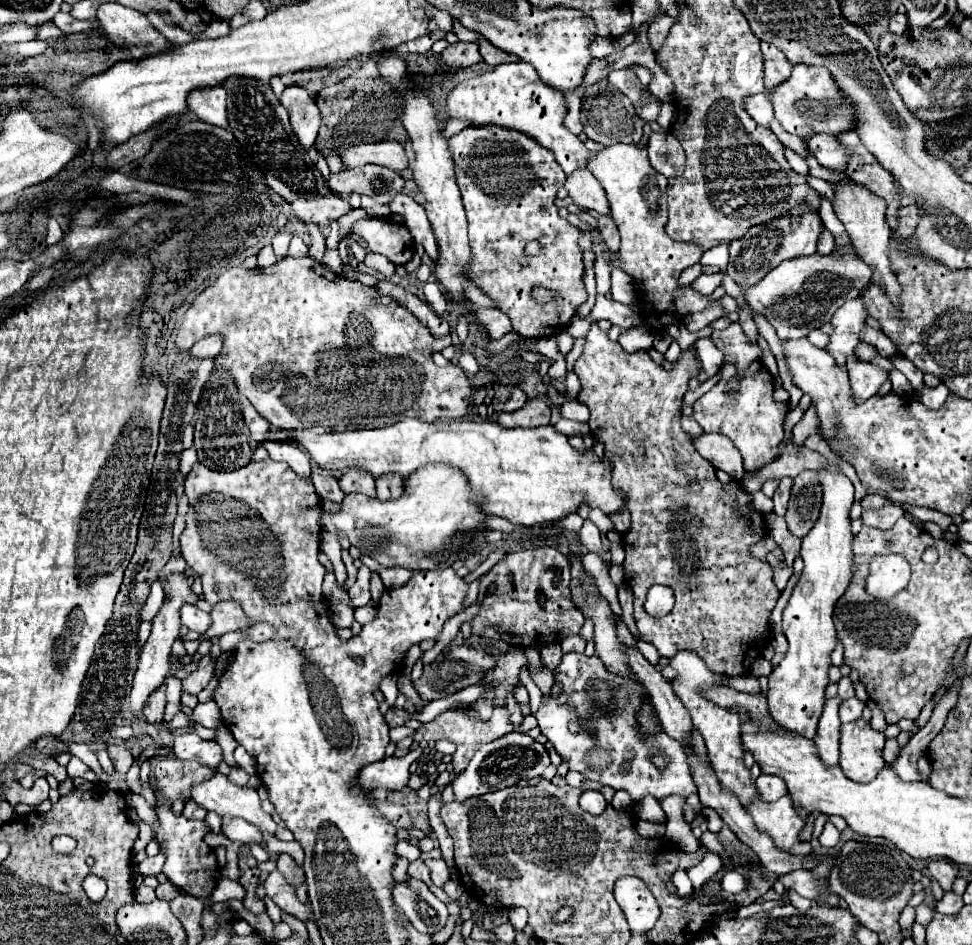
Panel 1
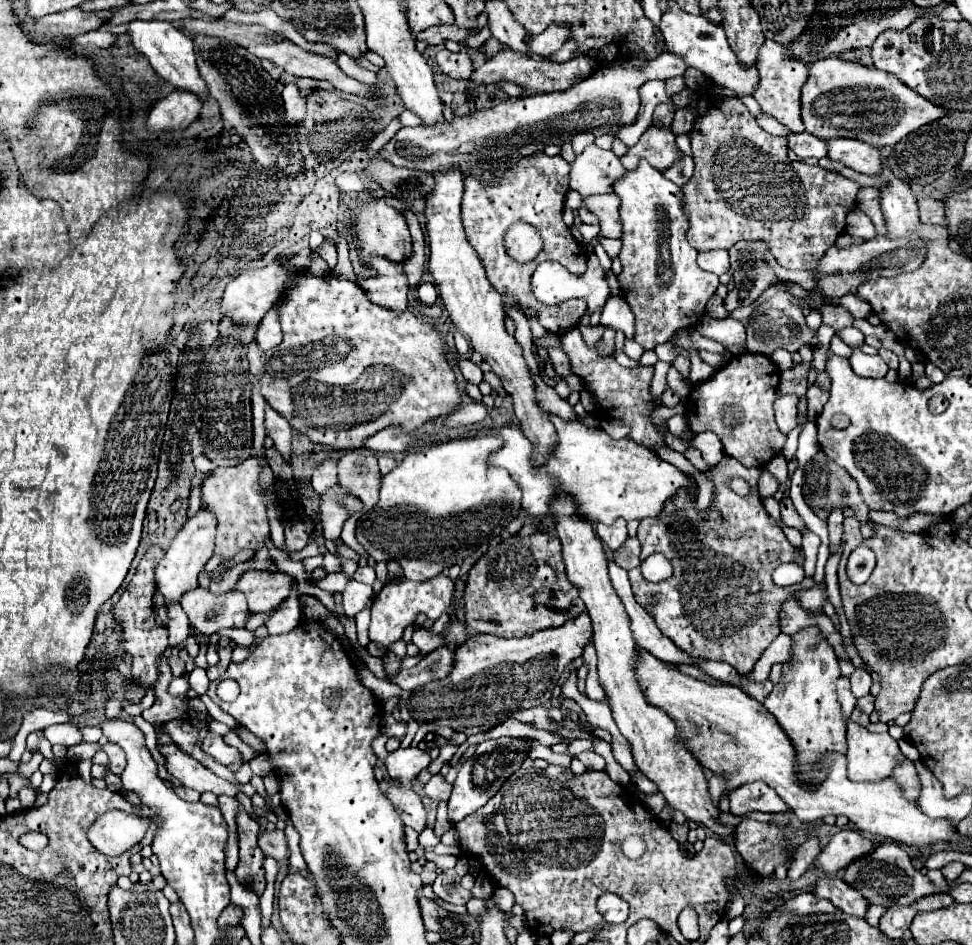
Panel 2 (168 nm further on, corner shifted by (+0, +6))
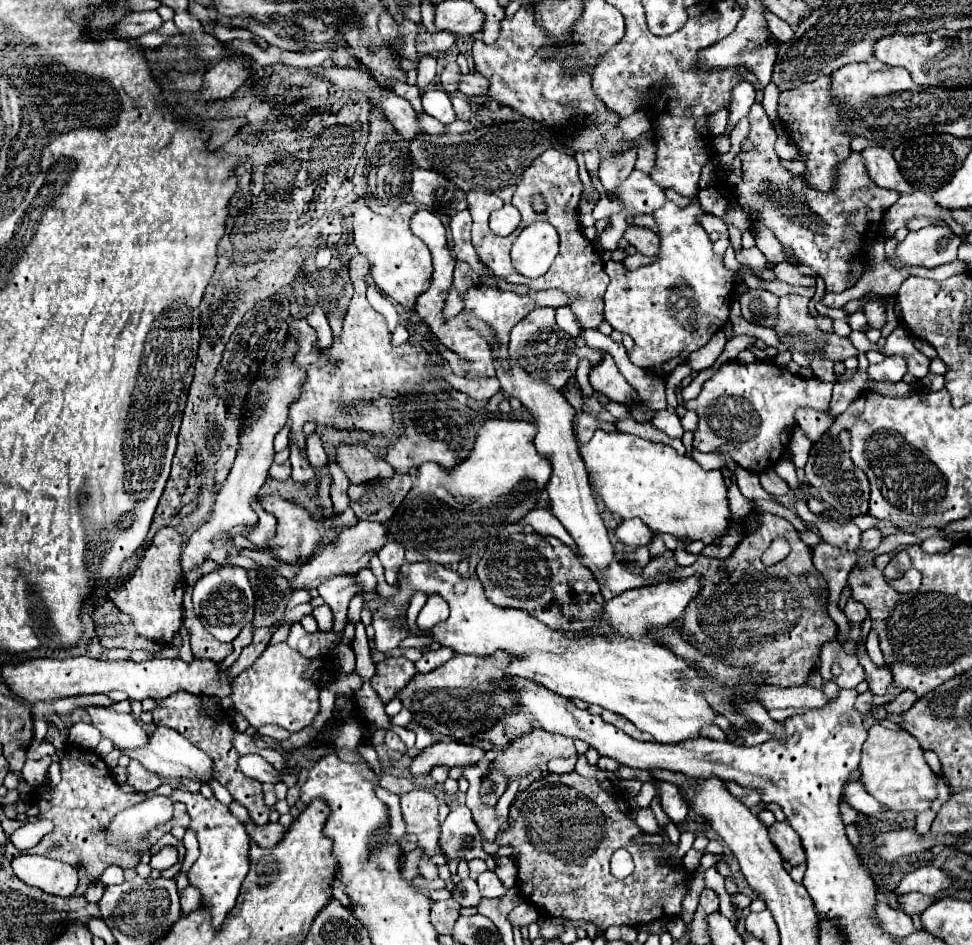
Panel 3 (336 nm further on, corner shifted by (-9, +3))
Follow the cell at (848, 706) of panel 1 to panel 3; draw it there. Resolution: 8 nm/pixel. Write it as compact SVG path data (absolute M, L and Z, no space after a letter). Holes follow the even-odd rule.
M906 690L906 692L902 692L892 704L888 704L888 706L884 706L884 708L888 708L888 710L892 710L892 712L906 712L906 710L910 710L912 708L912 704L918 700L918 696L914 694L914 692L910 692L910 690Z

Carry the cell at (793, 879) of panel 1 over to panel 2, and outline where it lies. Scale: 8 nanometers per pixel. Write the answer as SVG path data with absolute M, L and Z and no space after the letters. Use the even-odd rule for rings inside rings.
M819 877L811 893L819 899L831 901L837 909L849 915L865 917L865 911L869 907L867 903L863 903L863 897L859 895L859 891L847 887L847 883L843 883L839 877Z

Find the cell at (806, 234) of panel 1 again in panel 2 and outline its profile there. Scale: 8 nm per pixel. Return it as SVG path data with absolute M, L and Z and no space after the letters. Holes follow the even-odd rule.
M741 241L729 249L735 289L725 299L727 311L751 305L769 285L777 281L773 267L763 259L767 253L767 241Z

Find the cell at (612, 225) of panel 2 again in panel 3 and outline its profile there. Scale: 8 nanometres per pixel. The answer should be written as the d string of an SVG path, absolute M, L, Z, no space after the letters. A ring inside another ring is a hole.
M628 226L624 238L644 256L654 256L660 250L660 238L648 230L648 228L638 228L638 226Z

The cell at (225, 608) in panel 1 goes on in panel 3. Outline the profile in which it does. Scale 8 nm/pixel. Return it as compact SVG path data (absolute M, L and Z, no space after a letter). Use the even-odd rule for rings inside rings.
M358 522L352 528L344 528L340 532L338 544L320 550L308 564L304 564L300 568L298 576L294 580L290 580L292 590L298 590L298 588L306 588L306 590L318 588L324 580L328 580L332 576L356 574L362 568L368 568L370 566L370 558L386 544L386 538L388 538L388 528L382 522Z

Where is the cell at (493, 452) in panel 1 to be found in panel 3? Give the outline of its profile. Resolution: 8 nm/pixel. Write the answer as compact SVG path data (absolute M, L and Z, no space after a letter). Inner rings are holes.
M596 430L592 440L580 448L584 464L592 474L592 484L608 510L620 514L622 518L640 518L654 534L672 534L678 540L702 540L704 546L720 544L730 528L732 514L728 508L728 486L724 484L722 470L704 470L698 462L688 456L678 456L678 452L666 444L656 444L632 434L606 434Z

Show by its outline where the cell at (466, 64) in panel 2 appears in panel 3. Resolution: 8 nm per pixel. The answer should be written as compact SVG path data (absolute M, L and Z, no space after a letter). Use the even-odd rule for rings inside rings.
M450 62L440 74L440 84L448 94L454 94L458 90L458 78L460 78L460 68L456 62Z

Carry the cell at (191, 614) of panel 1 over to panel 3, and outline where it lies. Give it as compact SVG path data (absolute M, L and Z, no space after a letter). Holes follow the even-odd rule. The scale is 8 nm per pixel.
M218 566L214 572L204 574L192 592L194 612L204 624L204 628L220 642L232 642L240 630L252 622L254 614L254 592L248 580L248 572L244 568L234 566Z

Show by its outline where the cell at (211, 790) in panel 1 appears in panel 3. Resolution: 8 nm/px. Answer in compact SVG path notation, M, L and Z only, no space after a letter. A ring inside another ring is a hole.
M158 726L154 732L148 734L148 744L144 748L136 750L122 750L122 754L130 756L132 760L138 760L142 766L148 770L156 772L162 778L196 778L196 780L206 780L212 776L212 760L196 748L192 742L188 742L180 732L168 728L168 726Z

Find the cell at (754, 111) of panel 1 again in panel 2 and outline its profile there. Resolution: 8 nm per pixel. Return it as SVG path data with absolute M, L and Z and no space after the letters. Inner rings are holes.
M671 1L671 11L665 11L663 17L661 17L661 33L665 37L667 51L681 57L689 67L695 67L695 69L703 71L717 85L723 85L723 87L731 89L739 99L755 95L757 85L759 85L759 75L755 71L755 65L753 67L743 67L735 59L735 53L727 45L725 31L719 23L713 23L703 15L685 13L683 9L679 9L675 5L675 1Z

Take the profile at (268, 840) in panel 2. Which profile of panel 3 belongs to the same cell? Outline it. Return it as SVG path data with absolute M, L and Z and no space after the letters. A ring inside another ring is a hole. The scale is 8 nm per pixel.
M250 818L244 822L244 826L246 826L246 830L248 830L248 836L258 844L258 846L262 846L262 848L272 848L272 846L276 846L276 842L280 842L280 838L284 836L284 832L286 832L286 828L284 826L280 826L278 822L276 824L266 824L266 826L256 826Z

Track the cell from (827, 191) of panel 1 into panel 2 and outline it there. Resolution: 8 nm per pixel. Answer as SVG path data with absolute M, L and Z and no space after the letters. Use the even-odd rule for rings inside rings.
M851 207L847 211L847 233L867 241L867 239L875 237L875 227L873 227L871 219L859 207Z

